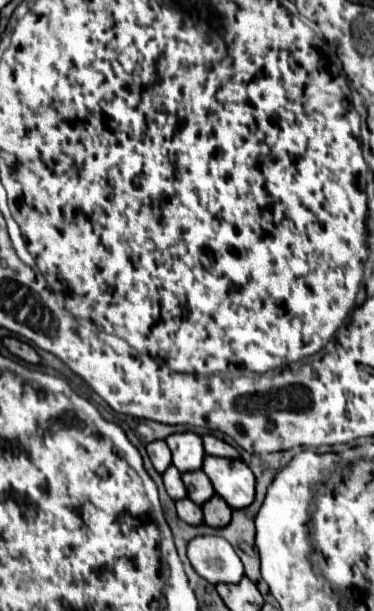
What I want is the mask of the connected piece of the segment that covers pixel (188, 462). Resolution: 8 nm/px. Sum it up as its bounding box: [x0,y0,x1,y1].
[166,433,202,473]

